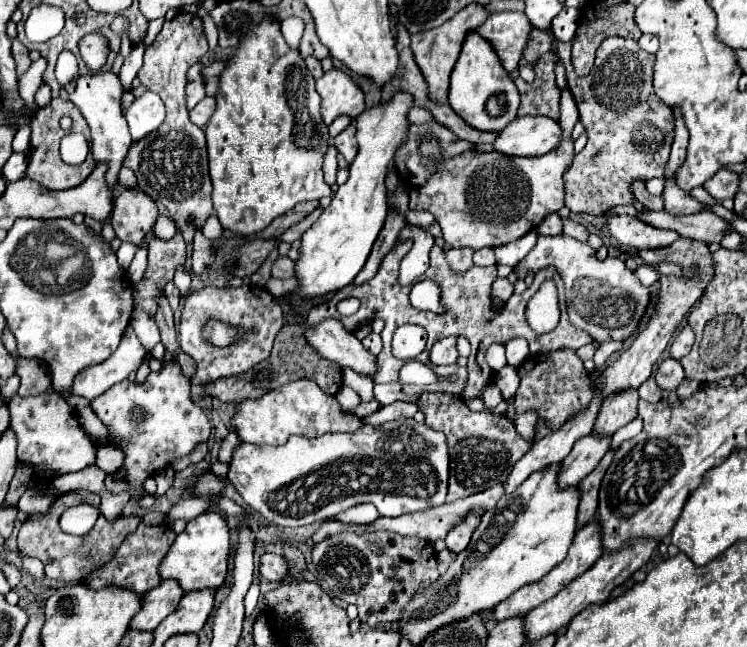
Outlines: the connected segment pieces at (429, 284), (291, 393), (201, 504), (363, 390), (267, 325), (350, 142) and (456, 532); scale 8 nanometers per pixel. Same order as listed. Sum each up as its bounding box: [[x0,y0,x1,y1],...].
[[409,280,443,312],[233,380,363,446],[167,498,211,521],[342,368,373,402],[175,266,283,398],[333,126,357,162],[445,510,483,554]]

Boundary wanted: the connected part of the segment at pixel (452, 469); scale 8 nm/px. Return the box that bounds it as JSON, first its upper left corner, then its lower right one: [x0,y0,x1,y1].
[417,392,531,502]

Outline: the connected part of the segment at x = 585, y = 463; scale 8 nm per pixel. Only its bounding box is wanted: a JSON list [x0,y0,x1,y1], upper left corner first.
[559,432,611,486]

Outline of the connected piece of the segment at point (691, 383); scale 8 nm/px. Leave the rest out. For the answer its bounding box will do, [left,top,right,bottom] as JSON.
[676,378,700,400]

